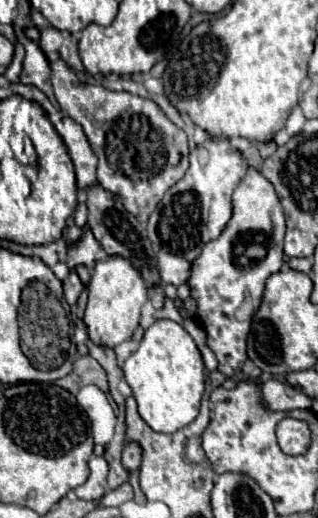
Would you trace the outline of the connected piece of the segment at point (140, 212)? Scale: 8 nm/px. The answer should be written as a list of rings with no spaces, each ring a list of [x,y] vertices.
[[[58,57],[50,63],[56,101],[68,115],[82,125],[92,151],[98,157],[98,183],[118,195],[124,209],[146,223],[164,193],[188,169],[186,133],[170,123],[162,109],[126,91],[108,91],[102,85],[82,85],[74,71]]]

